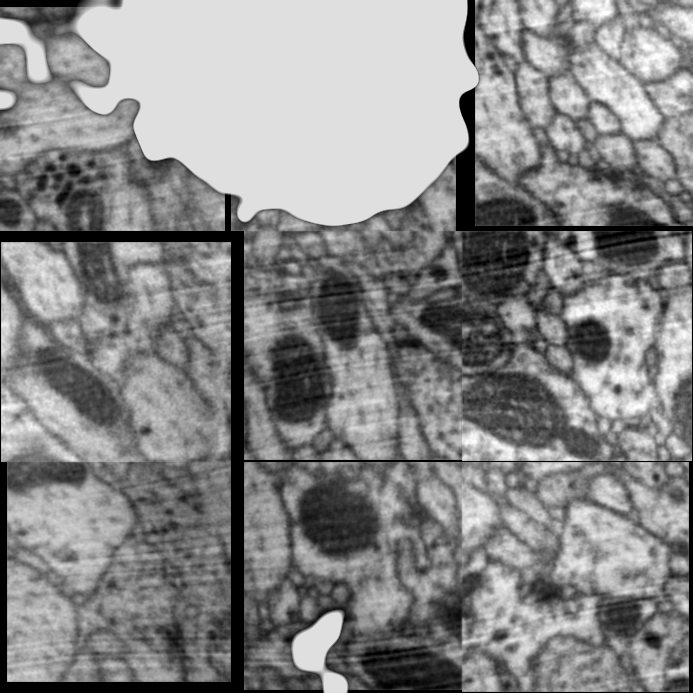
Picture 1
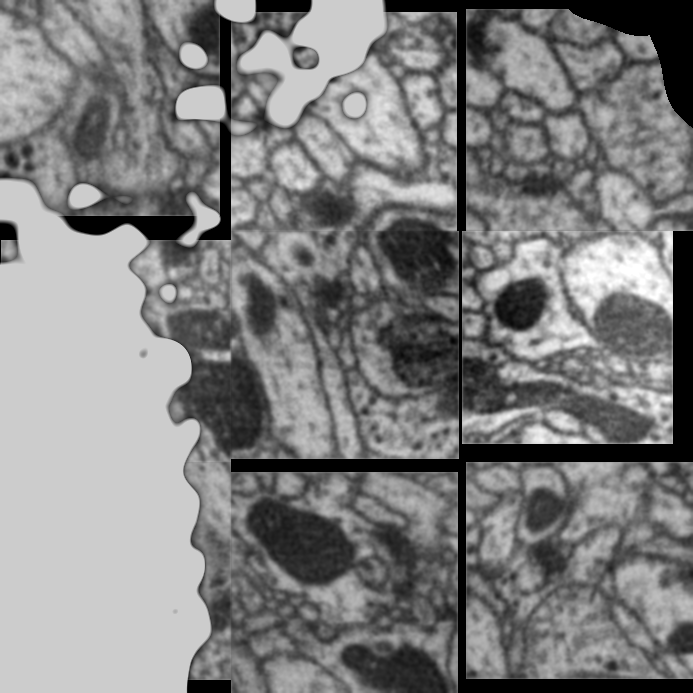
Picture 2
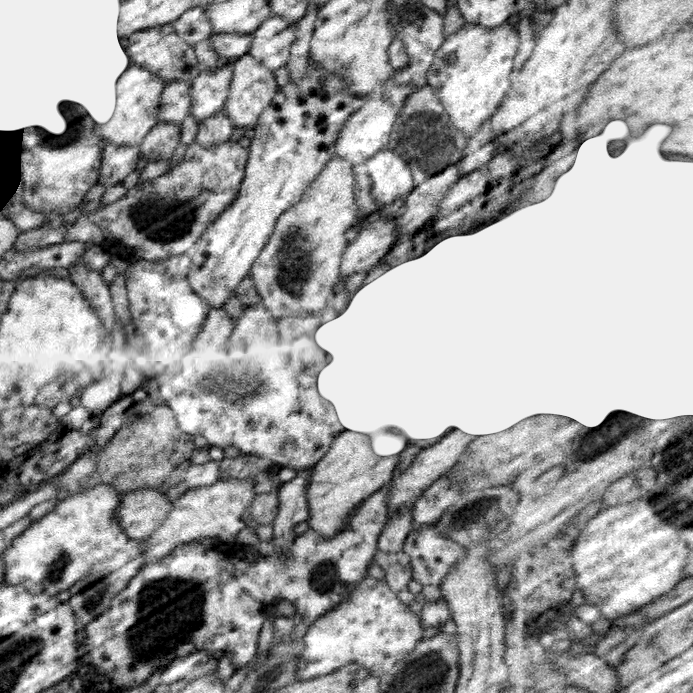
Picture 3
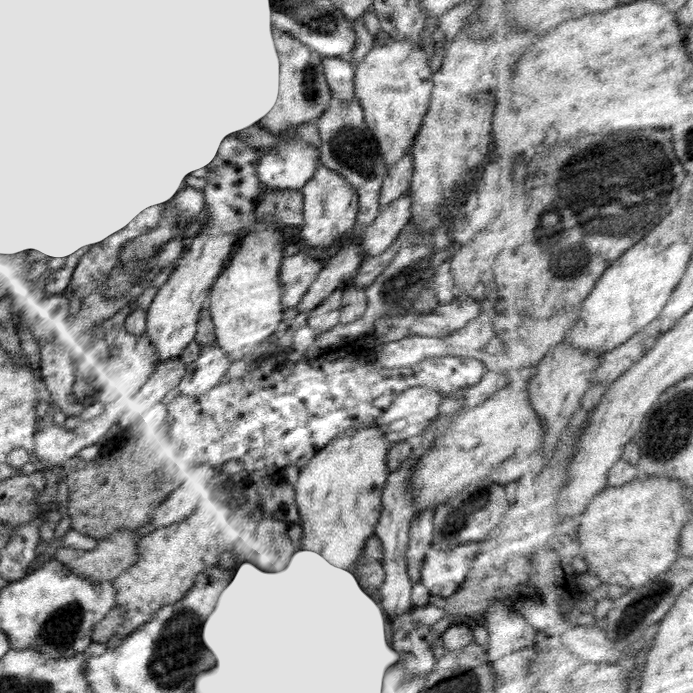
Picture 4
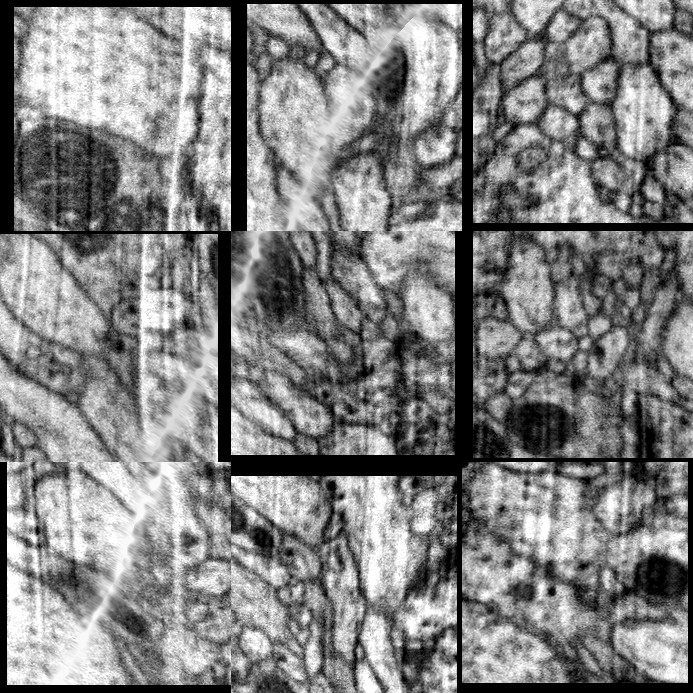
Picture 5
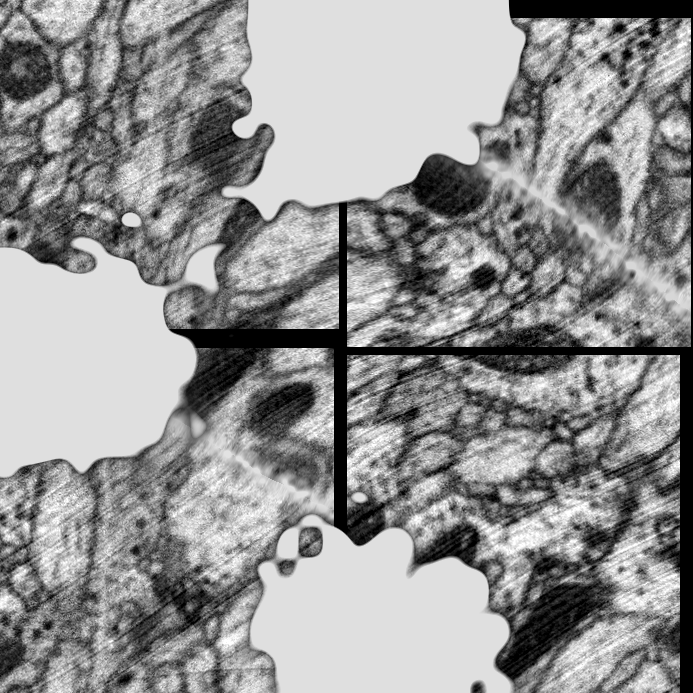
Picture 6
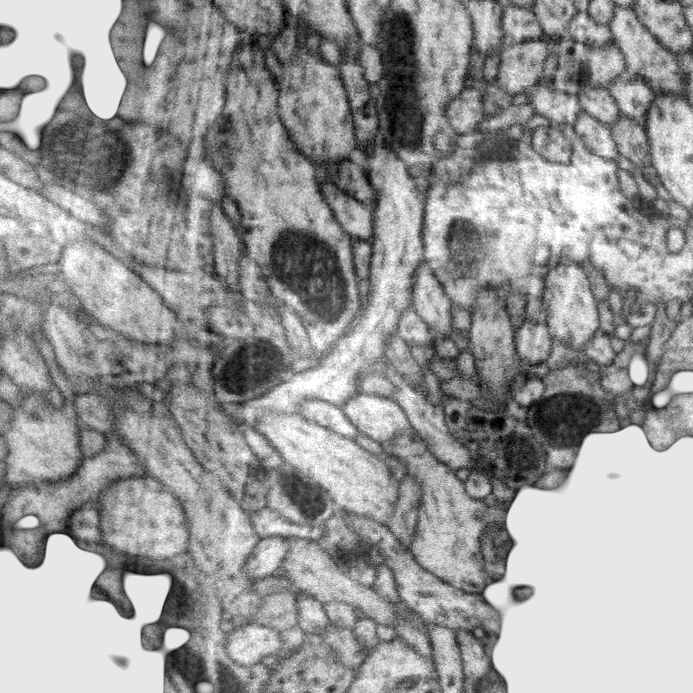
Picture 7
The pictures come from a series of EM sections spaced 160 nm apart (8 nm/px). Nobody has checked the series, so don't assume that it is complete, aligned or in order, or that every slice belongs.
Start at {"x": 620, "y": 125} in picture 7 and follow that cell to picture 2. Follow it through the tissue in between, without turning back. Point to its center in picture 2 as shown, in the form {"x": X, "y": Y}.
{"x": 528, "y": 144}

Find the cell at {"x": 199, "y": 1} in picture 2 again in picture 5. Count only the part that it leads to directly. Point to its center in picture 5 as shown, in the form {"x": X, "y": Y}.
{"x": 294, "y": 118}

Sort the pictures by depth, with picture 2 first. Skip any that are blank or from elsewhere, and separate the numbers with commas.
2, 1, 6, 3, 4, 5, 7

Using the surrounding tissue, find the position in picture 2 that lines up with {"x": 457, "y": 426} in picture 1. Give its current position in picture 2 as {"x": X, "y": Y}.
{"x": 407, "y": 442}

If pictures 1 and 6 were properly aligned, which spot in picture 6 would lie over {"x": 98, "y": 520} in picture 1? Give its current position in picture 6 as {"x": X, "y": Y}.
{"x": 217, "y": 503}

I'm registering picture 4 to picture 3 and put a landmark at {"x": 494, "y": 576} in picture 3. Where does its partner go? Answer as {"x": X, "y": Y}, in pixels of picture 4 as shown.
{"x": 514, "y": 566}

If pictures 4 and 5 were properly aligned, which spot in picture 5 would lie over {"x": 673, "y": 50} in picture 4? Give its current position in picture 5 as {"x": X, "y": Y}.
{"x": 19, "y": 43}

